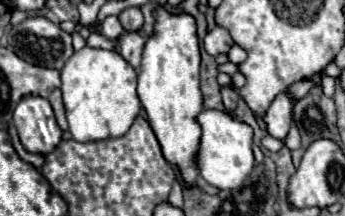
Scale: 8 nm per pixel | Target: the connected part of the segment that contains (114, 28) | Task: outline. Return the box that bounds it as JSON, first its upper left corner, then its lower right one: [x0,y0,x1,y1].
[101,16,124,39]

